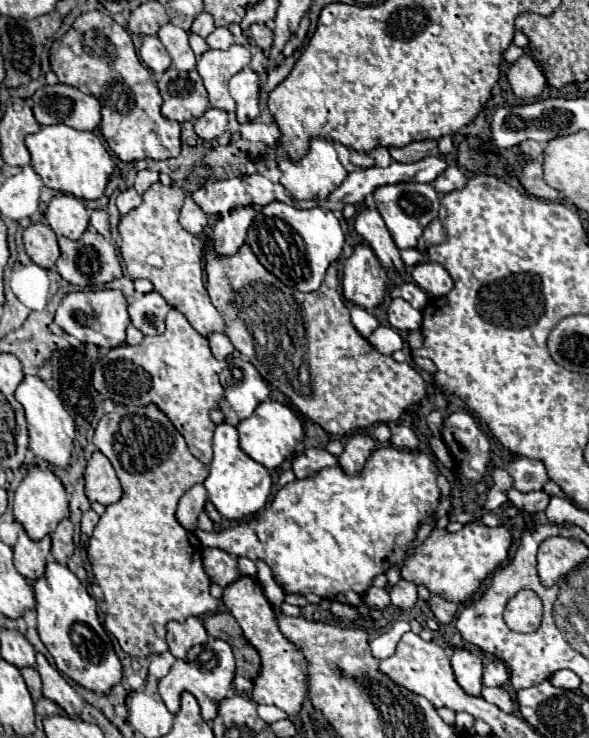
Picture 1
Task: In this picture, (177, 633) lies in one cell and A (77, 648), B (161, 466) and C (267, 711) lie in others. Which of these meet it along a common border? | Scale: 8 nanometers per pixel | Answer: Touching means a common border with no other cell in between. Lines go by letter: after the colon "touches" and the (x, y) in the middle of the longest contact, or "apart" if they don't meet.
A: apart
B: touches (179, 622)
C: apart

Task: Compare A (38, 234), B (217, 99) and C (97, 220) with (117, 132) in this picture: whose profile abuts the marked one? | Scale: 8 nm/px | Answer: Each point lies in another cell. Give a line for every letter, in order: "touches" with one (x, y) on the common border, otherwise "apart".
A: apart
B: apart
C: apart

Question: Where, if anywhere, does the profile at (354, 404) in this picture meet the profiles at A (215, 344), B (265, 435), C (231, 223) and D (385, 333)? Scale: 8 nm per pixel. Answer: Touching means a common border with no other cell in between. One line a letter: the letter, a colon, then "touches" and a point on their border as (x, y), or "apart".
A: touches (230, 341)
B: touches (293, 408)
C: touches (223, 255)
D: touches (377, 349)

